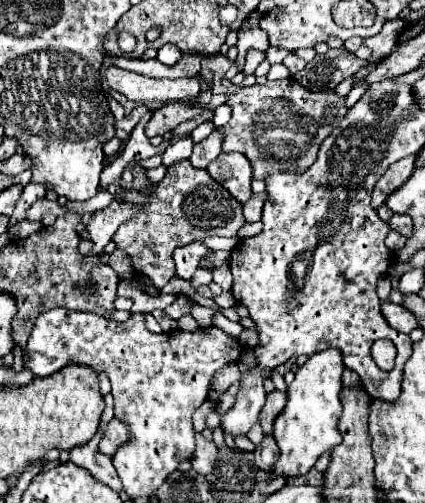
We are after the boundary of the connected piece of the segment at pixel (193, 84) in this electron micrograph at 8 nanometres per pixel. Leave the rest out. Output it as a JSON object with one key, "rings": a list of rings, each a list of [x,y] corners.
{"rings":[[[115,65],[105,71],[111,89],[137,103],[169,103],[169,101],[191,101],[201,93],[201,81],[197,77],[183,79],[155,79],[133,71],[119,69]]]}

